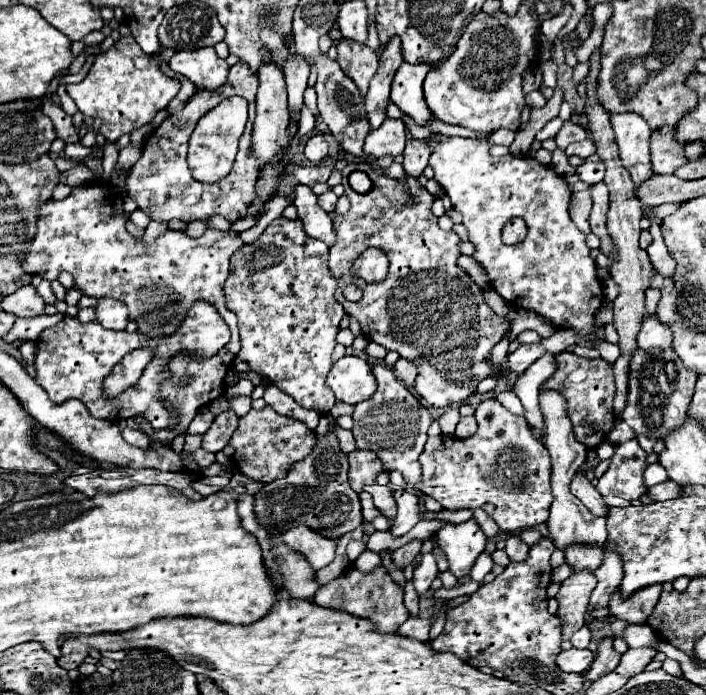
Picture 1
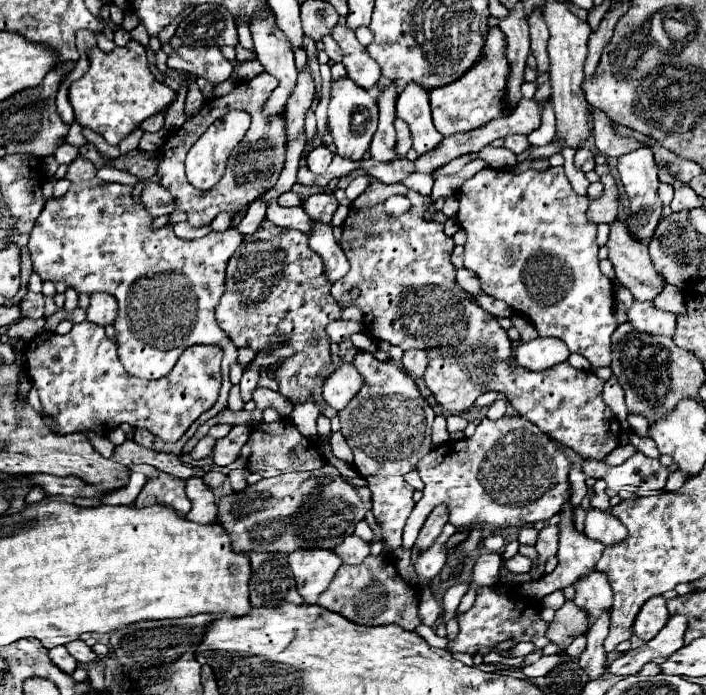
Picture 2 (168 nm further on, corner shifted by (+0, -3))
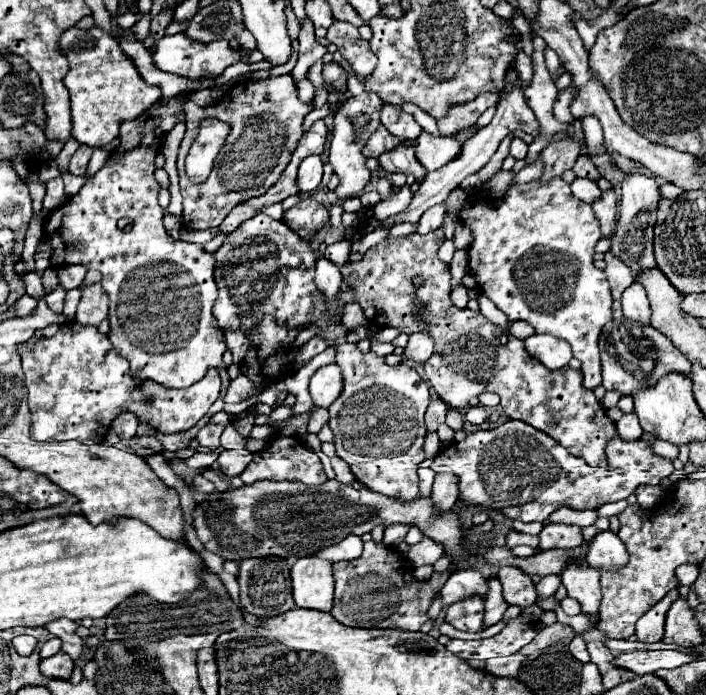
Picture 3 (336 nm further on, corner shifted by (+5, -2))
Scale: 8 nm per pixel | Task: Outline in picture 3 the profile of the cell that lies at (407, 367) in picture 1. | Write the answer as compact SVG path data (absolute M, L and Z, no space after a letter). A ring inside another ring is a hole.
M417 332L409 336L409 342L403 350L403 358L415 364L425 364L433 354L433 340L425 332Z

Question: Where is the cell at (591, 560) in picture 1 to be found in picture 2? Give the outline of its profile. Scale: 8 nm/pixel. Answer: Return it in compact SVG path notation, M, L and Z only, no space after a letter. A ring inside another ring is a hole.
M592 571L588 577L578 581L574 589L574 603L582 607L582 611L586 611L588 625L594 623L594 619L598 619L602 611L612 611L612 589L604 573Z

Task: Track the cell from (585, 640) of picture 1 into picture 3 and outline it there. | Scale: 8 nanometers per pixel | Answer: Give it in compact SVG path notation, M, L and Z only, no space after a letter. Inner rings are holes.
M579 634L573 638L573 642L571 642L571 646L569 646L569 652L571 652L577 660L581 660L581 662L589 662L589 654L587 654L585 642L583 642L583 638L581 638Z

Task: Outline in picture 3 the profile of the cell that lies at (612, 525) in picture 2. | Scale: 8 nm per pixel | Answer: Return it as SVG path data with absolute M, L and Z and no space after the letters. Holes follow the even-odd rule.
M603 530L603 532L595 534L593 540L589 542L589 550L585 554L585 560L589 560L591 566L597 566L597 570L623 566L627 562L627 558L629 558L629 554L625 550L625 544L611 530Z

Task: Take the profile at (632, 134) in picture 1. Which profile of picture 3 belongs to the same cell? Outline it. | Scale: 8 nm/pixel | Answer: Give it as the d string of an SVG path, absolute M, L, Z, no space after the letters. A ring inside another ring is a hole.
M639 172L625 174L621 190L623 190L621 212L619 212L611 252L617 258L621 258L633 270L633 274L637 274L643 268L653 268L655 266L655 258L653 258L653 226L655 226L657 204L661 200L661 194L659 194L657 180L651 178L651 176L639 174Z

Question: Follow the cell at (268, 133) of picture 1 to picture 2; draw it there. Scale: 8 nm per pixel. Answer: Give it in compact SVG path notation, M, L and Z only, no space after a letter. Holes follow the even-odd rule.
M266 5L266 11L258 11L258 15L254 15L254 19L250 21L250 31L252 31L252 39L254 39L254 51L258 61L264 65L264 71L274 75L280 85L274 89L274 93L270 95L270 99L266 101L264 113L266 115L276 115L280 111L284 111L286 101L292 93L292 89L296 87L296 65L294 65L294 51L290 51L290 41L286 39L286 35L282 35L282 31L278 31L276 19L274 19L274 11L270 11L270 7Z

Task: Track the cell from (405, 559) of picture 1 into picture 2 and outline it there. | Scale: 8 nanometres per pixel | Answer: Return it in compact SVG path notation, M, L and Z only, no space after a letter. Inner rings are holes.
M438 505L432 509L432 513L428 515L420 535L418 535L418 541L416 541L416 547L420 547L420 551L424 551L428 545L434 543L434 539L442 533L442 527L448 523L448 507L446 505Z

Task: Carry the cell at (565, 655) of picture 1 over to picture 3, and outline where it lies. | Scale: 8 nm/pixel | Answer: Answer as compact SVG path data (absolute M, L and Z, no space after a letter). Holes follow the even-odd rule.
M511 654L511 656L501 656L501 658L493 658L487 662L485 670L495 674L495 676L513 676L517 678L521 664L525 662L525 656L521 654Z

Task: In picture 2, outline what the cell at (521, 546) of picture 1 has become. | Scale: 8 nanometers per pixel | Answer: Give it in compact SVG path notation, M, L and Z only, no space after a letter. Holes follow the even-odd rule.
M514 555L512 559L508 559L508 561L504 561L504 567L510 571L510 573L530 573L530 569L532 569L532 561L528 559L528 557L524 557L524 555Z

